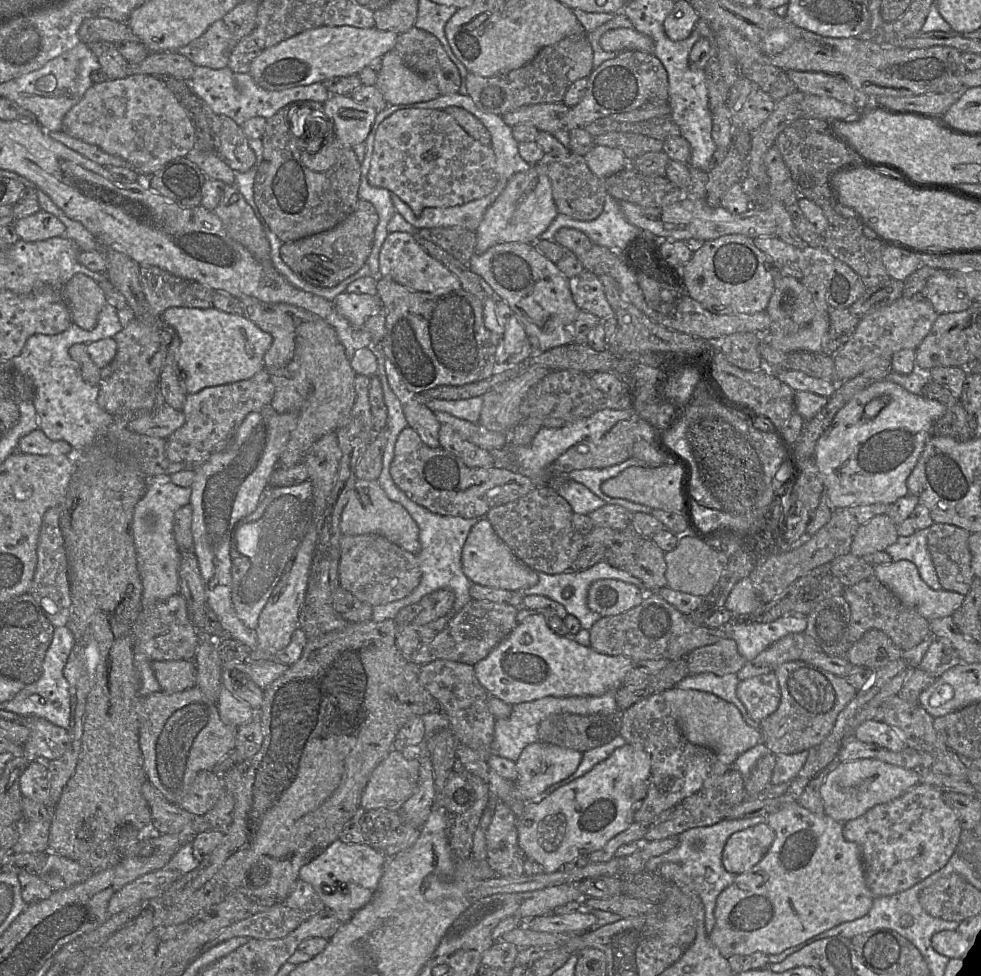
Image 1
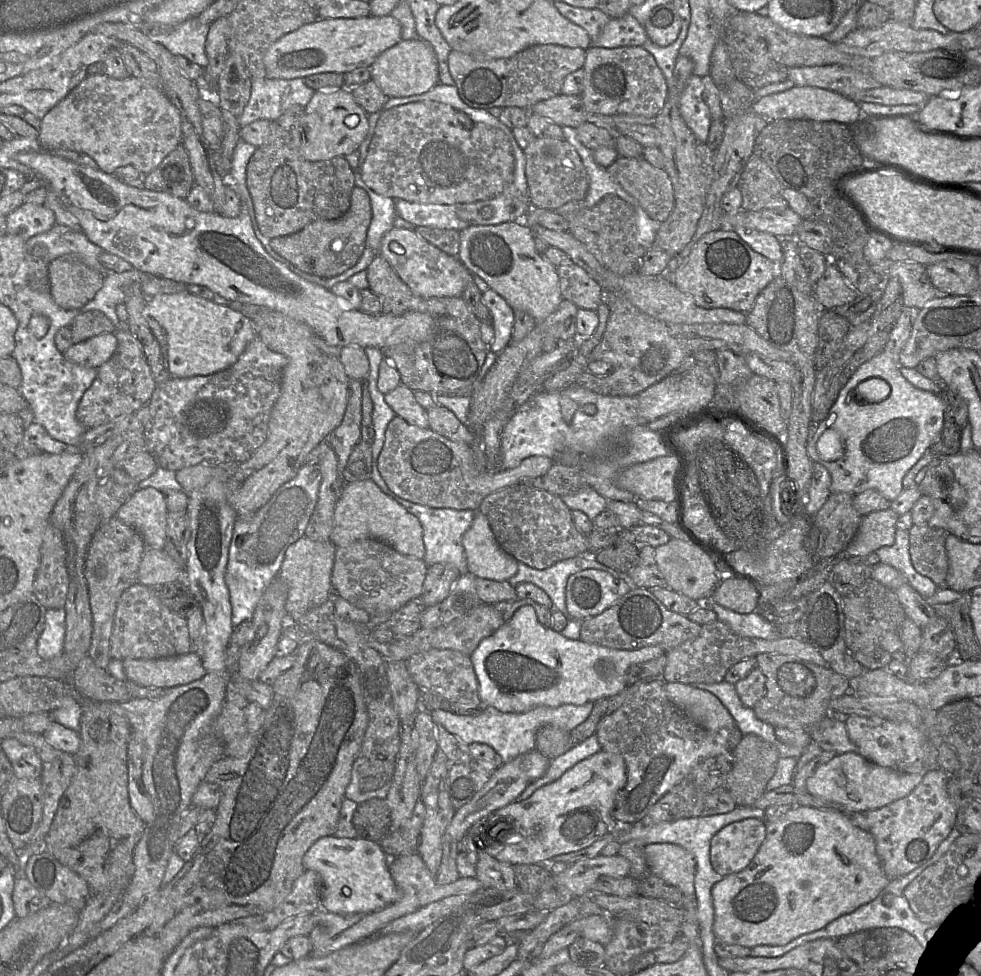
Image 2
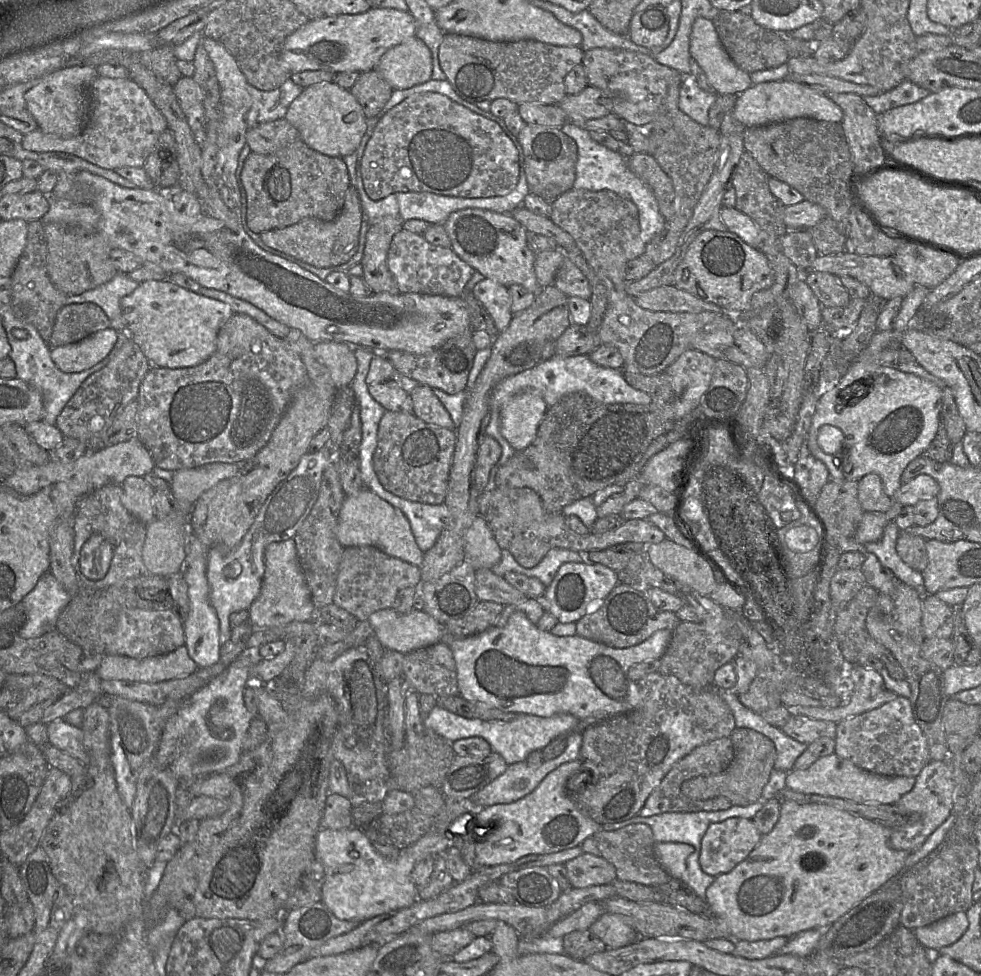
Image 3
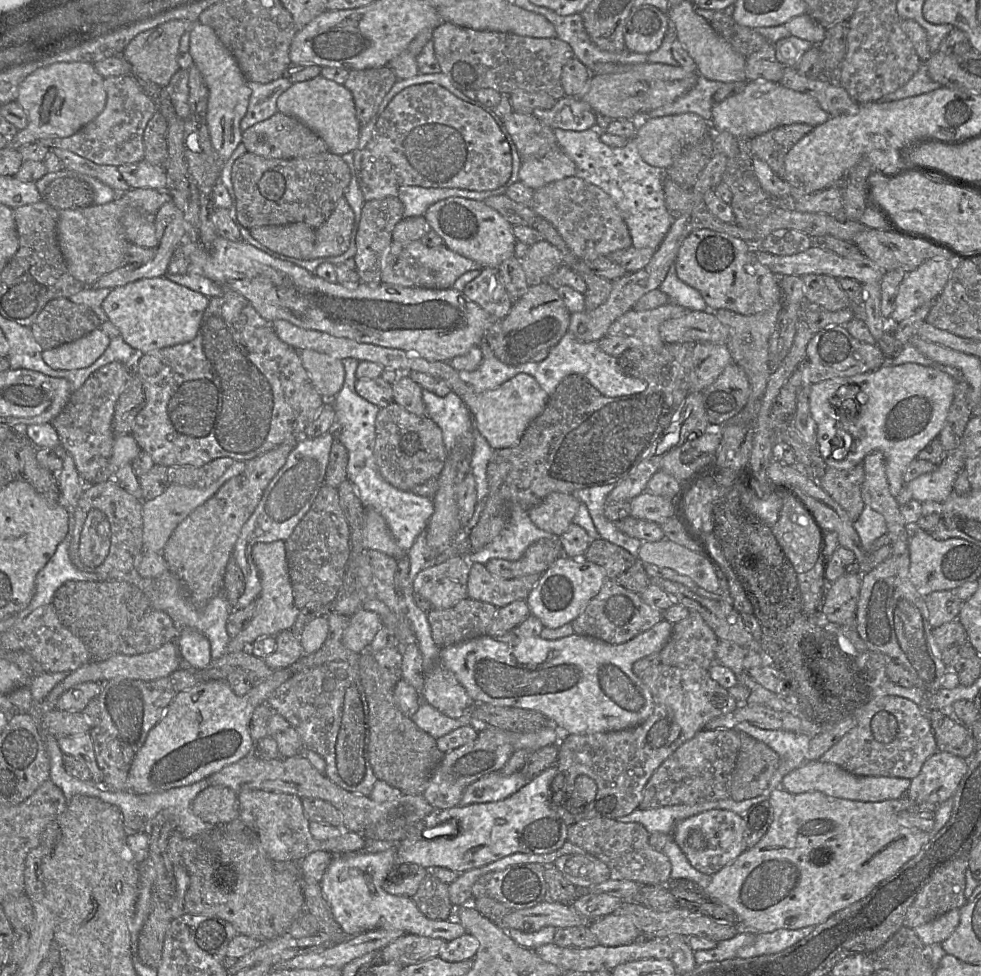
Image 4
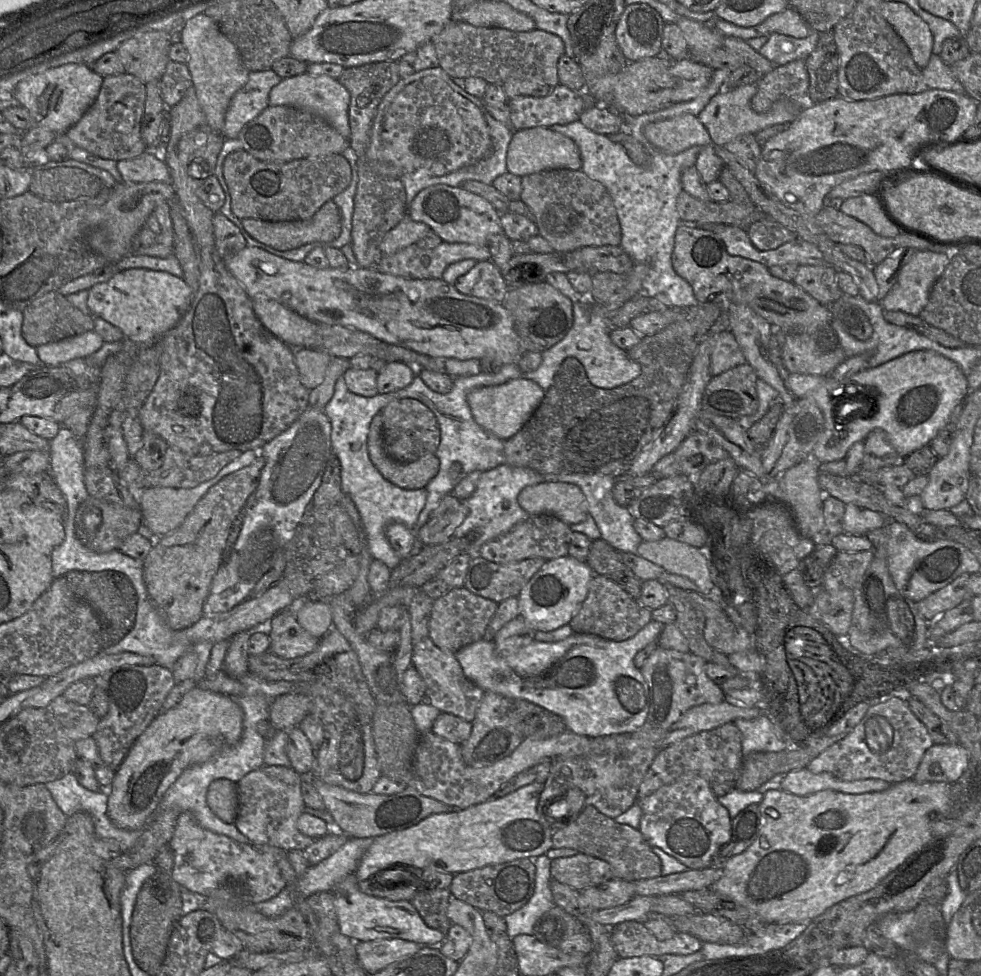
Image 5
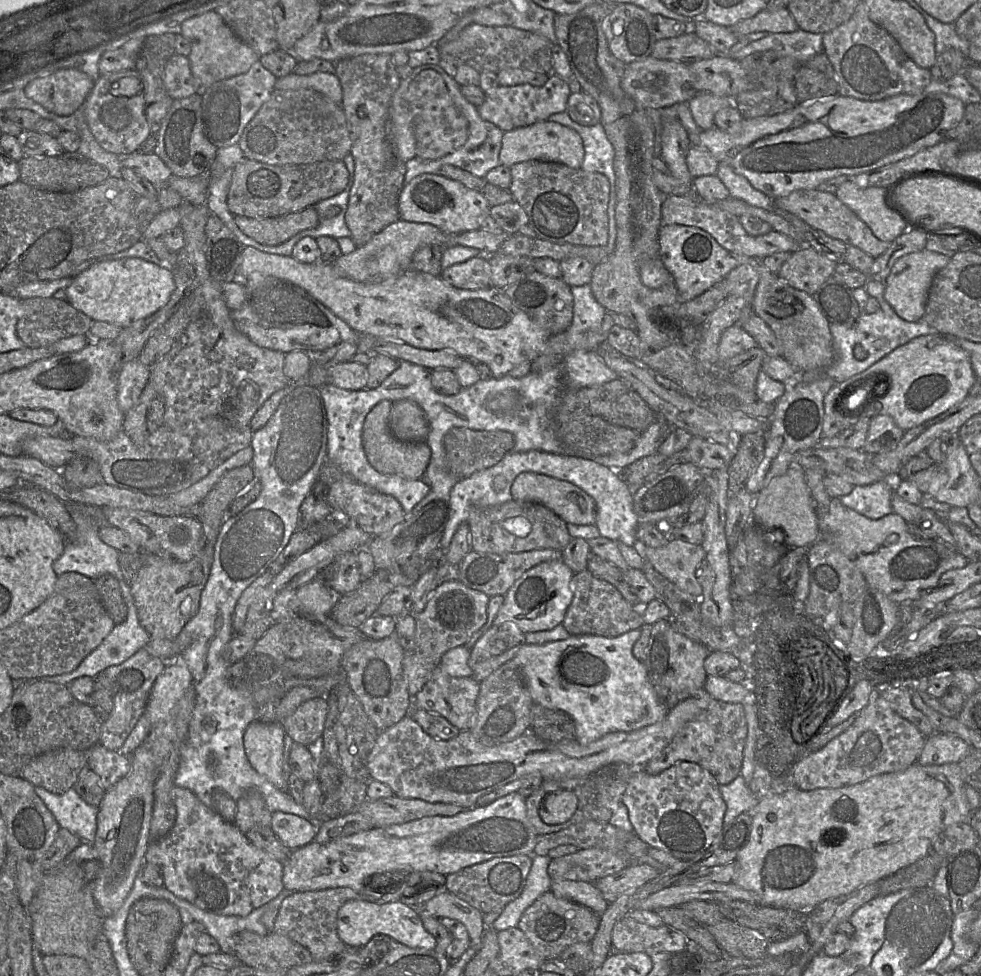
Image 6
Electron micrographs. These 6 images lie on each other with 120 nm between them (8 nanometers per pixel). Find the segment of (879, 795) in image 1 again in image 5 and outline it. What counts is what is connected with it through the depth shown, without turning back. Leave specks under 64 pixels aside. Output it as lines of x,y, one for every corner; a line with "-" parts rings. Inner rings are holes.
806,767
788,772
781,783
781,789
798,795
811,795
822,790
834,790
846,794
881,792
892,783
880,779
843,781
828,772
813,773

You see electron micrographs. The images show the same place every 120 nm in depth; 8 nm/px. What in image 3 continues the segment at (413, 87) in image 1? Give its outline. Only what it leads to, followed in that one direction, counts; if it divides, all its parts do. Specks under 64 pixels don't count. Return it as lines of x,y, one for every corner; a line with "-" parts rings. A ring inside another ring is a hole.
417,36
389,49
376,70
394,90
404,90
432,79
432,54

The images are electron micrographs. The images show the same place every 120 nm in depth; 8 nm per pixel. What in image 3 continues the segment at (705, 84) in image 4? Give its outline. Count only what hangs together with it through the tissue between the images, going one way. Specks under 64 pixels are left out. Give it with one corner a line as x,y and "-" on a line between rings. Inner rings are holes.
692,74
684,75
679,91
679,108
702,126
709,124
709,110
719,95
702,90

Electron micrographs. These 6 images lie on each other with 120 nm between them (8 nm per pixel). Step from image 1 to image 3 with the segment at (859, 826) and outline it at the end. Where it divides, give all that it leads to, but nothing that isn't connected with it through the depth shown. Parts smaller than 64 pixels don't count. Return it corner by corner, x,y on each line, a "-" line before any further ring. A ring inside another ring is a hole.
930,761
916,777
914,788
894,804
902,813
906,813
906,822
891,829
891,847
909,853
918,851
928,837
951,814
953,809
953,790
952,763
950,761

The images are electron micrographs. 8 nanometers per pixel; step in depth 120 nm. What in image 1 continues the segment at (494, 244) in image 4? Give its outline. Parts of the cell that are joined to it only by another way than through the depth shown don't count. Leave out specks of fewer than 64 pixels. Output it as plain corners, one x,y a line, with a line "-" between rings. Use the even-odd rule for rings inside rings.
505,242
489,248
481,255
474,254
469,261
470,268
484,278
498,297
508,303
522,322
528,336
535,336
542,351
575,342
575,321
580,311
570,288
570,279
557,265
541,254
534,242

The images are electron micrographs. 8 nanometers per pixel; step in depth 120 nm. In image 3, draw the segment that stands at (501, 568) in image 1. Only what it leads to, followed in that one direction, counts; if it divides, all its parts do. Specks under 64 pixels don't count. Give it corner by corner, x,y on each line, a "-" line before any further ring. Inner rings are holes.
477,516
468,529
464,541
465,560
475,569
491,569
502,556
502,549
494,539
486,521

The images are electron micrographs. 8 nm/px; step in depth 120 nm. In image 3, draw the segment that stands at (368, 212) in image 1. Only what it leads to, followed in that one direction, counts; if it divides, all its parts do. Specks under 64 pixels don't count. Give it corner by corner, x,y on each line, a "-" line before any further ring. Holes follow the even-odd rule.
350,187
346,192
343,209
335,220
326,222
305,218
294,225
263,232
260,238
275,250
317,268
329,268
346,263
357,252
362,221
363,209
359,193
356,188

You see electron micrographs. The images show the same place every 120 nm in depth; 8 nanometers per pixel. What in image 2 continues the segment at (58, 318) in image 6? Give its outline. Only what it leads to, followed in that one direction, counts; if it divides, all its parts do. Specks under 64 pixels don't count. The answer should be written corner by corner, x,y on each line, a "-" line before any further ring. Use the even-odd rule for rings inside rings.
81,311
69,326
73,344
104,333
115,333
116,326
100,311

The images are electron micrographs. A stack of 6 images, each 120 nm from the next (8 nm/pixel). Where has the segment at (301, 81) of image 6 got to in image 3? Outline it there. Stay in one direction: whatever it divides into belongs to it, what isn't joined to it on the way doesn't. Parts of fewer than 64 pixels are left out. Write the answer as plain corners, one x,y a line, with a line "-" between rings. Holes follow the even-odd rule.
335,82
312,85
291,103
285,119
299,132
300,139
311,149
331,157
343,158
354,153
367,131
367,118
350,90

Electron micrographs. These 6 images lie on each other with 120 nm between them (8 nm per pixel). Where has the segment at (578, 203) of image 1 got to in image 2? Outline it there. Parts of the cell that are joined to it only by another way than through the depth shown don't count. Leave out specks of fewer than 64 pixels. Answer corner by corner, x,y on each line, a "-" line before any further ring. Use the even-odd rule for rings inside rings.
536,137
523,151
532,207
556,210
586,197
590,185
589,176
579,153
567,139

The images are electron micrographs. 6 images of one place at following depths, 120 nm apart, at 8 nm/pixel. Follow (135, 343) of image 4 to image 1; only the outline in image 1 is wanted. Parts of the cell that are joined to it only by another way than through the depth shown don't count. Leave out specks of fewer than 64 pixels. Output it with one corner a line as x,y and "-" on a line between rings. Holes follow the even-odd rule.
214,306
211,308
189,308
189,307
170,307
163,313
163,320
166,324
171,326
177,332
180,338
180,345
178,349
178,368
179,368
179,379
183,381
183,386
187,394
195,394
206,387
217,386
241,380
246,380
253,377
258,371
264,368
264,356
270,348
273,338
271,334
261,330
254,322
248,319
244,314
231,314
221,310
218,310

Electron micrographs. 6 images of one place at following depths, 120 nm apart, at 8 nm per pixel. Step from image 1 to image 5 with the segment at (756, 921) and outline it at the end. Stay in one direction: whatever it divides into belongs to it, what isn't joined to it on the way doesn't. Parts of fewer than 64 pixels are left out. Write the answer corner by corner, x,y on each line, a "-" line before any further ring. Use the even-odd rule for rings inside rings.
909,779
894,783
881,792
846,794
834,790
822,790
806,796
794,795
783,789
769,790
764,794
764,799
759,803
759,806
761,825
755,841
744,852
733,856
722,864
723,875
710,889
752,911
765,924
809,923
831,906
874,888
910,856
928,844
933,839
930,830
931,813
948,816
951,811
951,784
945,782
917,783
913,779

